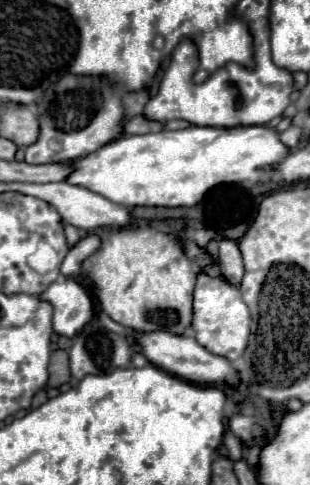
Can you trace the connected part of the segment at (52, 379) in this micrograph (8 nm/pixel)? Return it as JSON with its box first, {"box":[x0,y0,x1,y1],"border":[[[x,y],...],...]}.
{"box":[47,349,71,387],"border":[[[57,349],[51,355],[51,361],[49,361],[49,381],[47,381],[47,387],[61,387],[61,385],[65,385],[69,381],[71,381],[69,355],[67,355],[67,351]]]}

